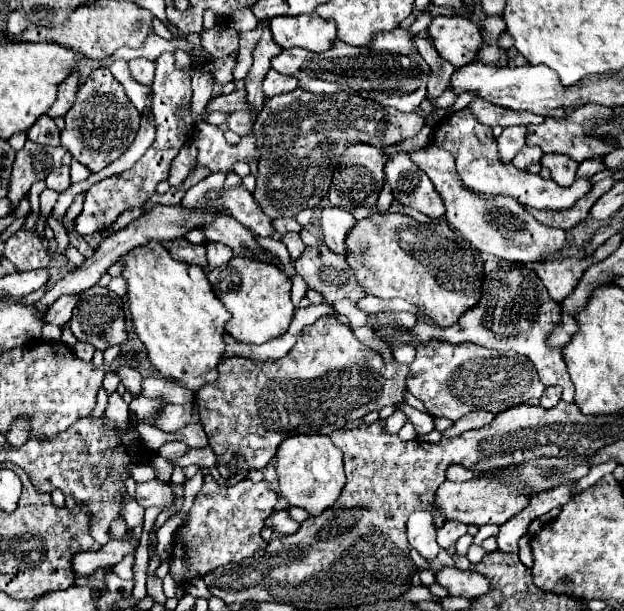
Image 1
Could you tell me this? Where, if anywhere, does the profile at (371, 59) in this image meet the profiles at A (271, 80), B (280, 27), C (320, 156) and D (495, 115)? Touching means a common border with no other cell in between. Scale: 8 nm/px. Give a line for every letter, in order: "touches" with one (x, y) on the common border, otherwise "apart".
A: touches (286, 74)
B: touches (310, 49)
C: touches (375, 100)
D: apart

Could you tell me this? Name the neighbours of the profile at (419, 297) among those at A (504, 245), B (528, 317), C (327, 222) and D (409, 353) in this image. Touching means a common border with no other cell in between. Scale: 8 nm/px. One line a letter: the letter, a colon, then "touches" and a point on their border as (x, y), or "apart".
A: touches (465, 238)
B: touches (471, 306)
C: touches (346, 239)
D: apart

